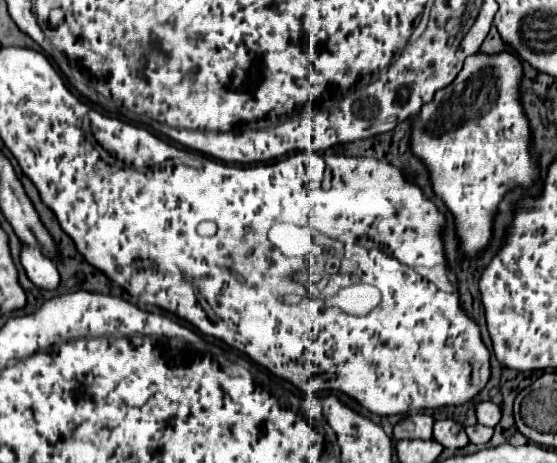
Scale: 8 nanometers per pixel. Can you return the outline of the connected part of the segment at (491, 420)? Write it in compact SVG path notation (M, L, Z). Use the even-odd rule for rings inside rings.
M480 402L480 404L476 406L476 416L478 416L478 422L480 422L480 424L494 428L494 426L500 422L502 412L500 412L500 406L496 406L496 404L492 404L492 402Z

